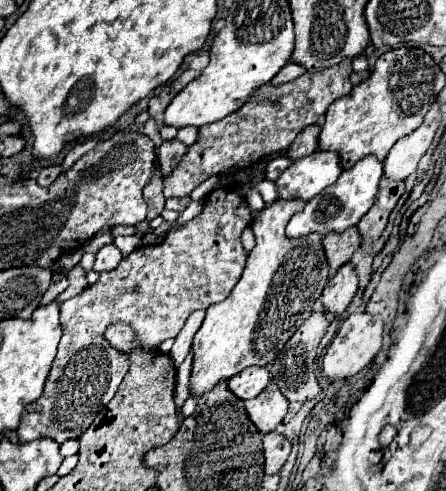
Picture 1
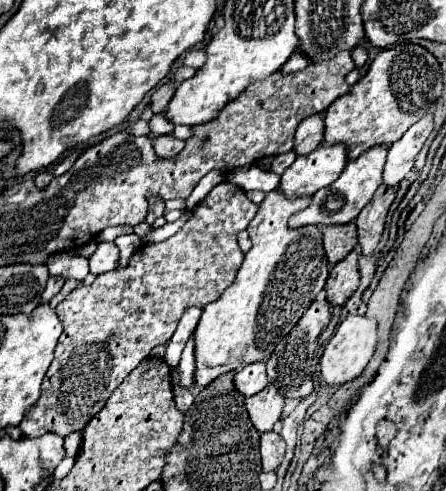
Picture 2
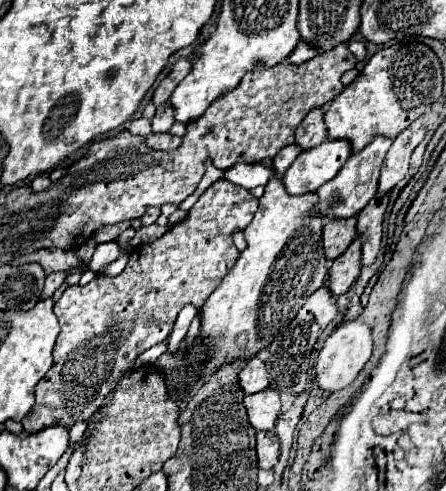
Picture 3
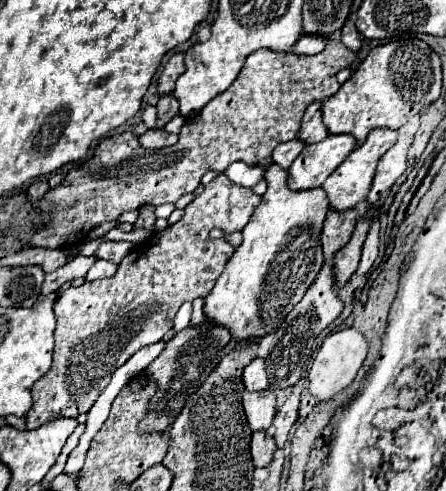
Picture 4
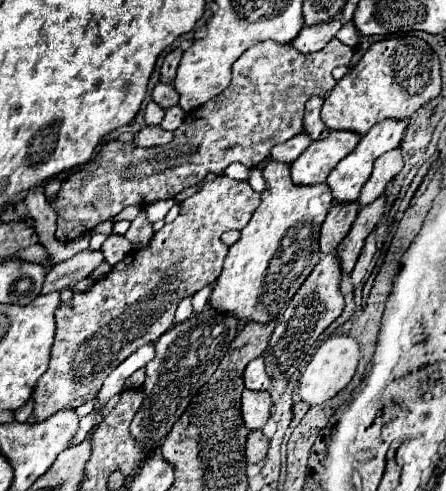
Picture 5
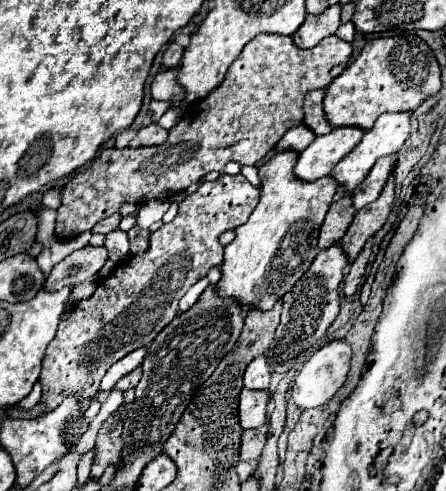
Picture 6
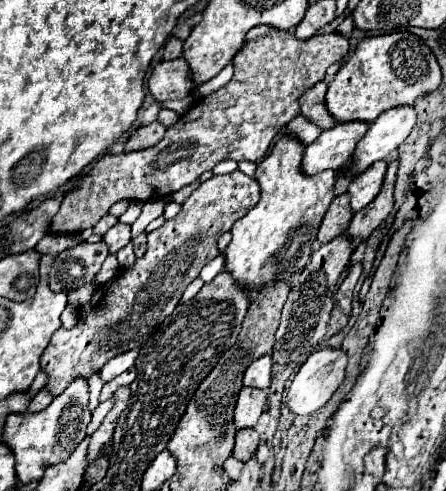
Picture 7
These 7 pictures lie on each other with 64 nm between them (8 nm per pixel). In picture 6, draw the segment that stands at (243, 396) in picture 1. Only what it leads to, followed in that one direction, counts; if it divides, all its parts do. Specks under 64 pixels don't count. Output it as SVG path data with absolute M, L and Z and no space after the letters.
M264 356L254 358L244 372L244 386L250 390L268 390L270 386L270 366Z

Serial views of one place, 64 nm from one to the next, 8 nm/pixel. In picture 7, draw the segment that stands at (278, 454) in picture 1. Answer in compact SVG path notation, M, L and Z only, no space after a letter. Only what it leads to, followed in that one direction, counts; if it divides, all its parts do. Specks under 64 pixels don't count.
M250 428L250 430L240 430L240 432L236 434L236 452L234 452L234 458L242 460L242 462L250 460L250 458L254 456L260 440L262 440L262 436L260 436L254 428Z

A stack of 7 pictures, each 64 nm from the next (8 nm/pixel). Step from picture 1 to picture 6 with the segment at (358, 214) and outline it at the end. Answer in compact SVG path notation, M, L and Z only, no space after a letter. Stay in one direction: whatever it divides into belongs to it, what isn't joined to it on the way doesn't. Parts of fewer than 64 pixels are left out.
M400 112L400 114L384 114L384 116L380 116L380 118L376 120L376 124L374 124L368 132L364 132L362 142L360 142L346 158L342 158L342 160L336 164L336 168L332 170L330 176L334 178L334 182L336 182L340 188L346 190L346 194L352 194L352 192L362 184L362 180L368 176L368 172L370 172L370 168L374 166L374 162L376 162L380 156L398 152L398 150L402 148L402 144L406 142L408 134L410 134L410 114Z

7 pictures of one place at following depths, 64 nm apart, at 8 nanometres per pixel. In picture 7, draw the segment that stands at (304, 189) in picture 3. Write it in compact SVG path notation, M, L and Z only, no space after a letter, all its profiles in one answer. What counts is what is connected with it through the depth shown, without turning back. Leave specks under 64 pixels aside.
M344 122L324 130L310 146L304 148L304 158L300 164L302 172L314 176L324 170L338 170L340 164L344 164L344 160L348 160L354 152L366 130L366 122Z

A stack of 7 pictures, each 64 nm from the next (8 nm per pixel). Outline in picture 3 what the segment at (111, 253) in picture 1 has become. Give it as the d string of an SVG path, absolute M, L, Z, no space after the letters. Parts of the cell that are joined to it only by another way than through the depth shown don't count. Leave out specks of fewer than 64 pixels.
M106 242L106 244L98 244L96 246L96 252L94 252L94 256L90 258L90 262L88 262L88 266L90 266L90 270L92 272L100 272L100 270L104 270L110 262L114 262L116 258L120 256L120 246L116 244L116 242Z

